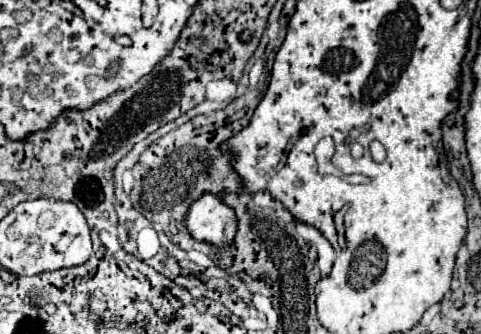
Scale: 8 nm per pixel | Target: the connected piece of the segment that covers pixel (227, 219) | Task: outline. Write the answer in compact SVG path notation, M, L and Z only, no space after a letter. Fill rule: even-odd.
M202 193L186 213L186 229L196 241L232 245L238 219L234 217L234 209L224 205L224 193Z

